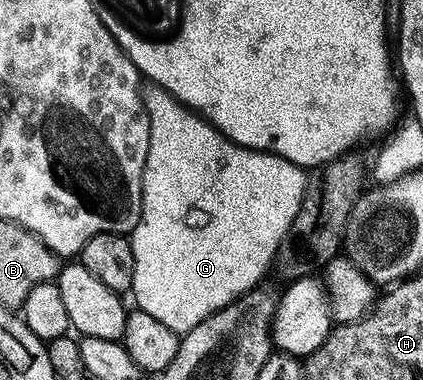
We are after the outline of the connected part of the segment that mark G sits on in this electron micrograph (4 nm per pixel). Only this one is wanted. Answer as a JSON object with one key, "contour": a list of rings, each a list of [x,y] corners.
{"contour":[[[154,109],[149,112],[150,144],[146,164],[142,170],[142,218],[134,230],[129,232],[128,238],[132,245],[132,253],[136,257],[132,296],[134,295],[135,301],[138,302],[135,303],[137,310],[152,313],[152,317],[156,317],[156,321],[164,321],[168,329],[185,333],[192,330],[200,321],[204,321],[212,312],[233,303],[239,295],[245,295],[247,291],[254,290],[263,282],[262,274],[269,267],[271,270],[278,248],[289,236],[286,234],[289,233],[290,226],[293,225],[294,218],[302,207],[302,198],[306,195],[307,172],[297,163],[275,155],[272,151],[254,151],[251,147],[241,147],[239,143],[231,143],[213,125],[203,122],[195,112],[189,109],[177,110],[155,111]]]}

